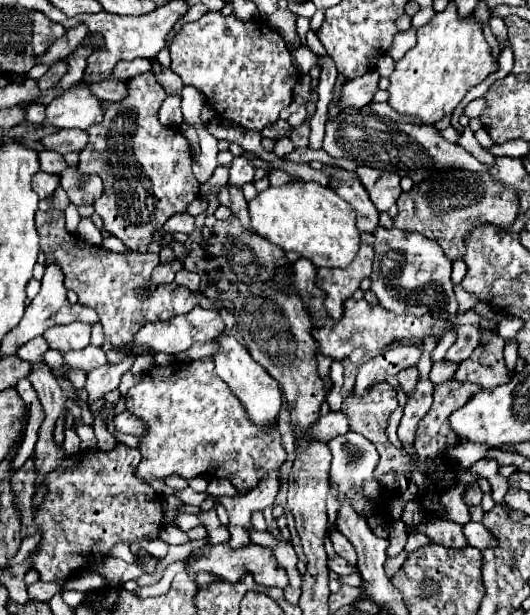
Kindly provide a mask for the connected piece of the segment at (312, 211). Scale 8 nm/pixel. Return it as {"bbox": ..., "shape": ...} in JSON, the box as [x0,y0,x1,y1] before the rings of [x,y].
{"bbox":[249,183,359,267],"shape":[[[287,183],[281,187],[269,187],[261,191],[251,203],[249,203],[249,215],[251,215],[251,227],[265,239],[269,239],[273,245],[279,245],[283,251],[295,251],[303,257],[307,257],[315,267],[347,267],[353,257],[359,251],[359,229],[355,225],[355,213],[349,207],[347,201],[343,201],[331,187],[321,187],[319,183]]]}

